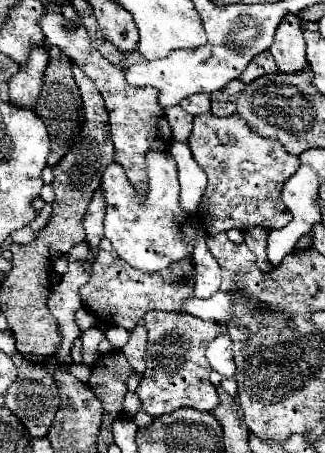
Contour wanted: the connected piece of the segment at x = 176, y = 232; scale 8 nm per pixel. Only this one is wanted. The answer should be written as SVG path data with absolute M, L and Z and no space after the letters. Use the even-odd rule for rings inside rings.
M147 152L149 172L149 194L145 204L135 196L135 188L129 184L119 164L109 164L101 186L105 190L107 214L105 214L105 238L113 244L117 254L143 272L157 272L167 268L171 262L189 258L195 248L197 232L191 224L189 214L179 204L179 182L175 160L169 152Z

